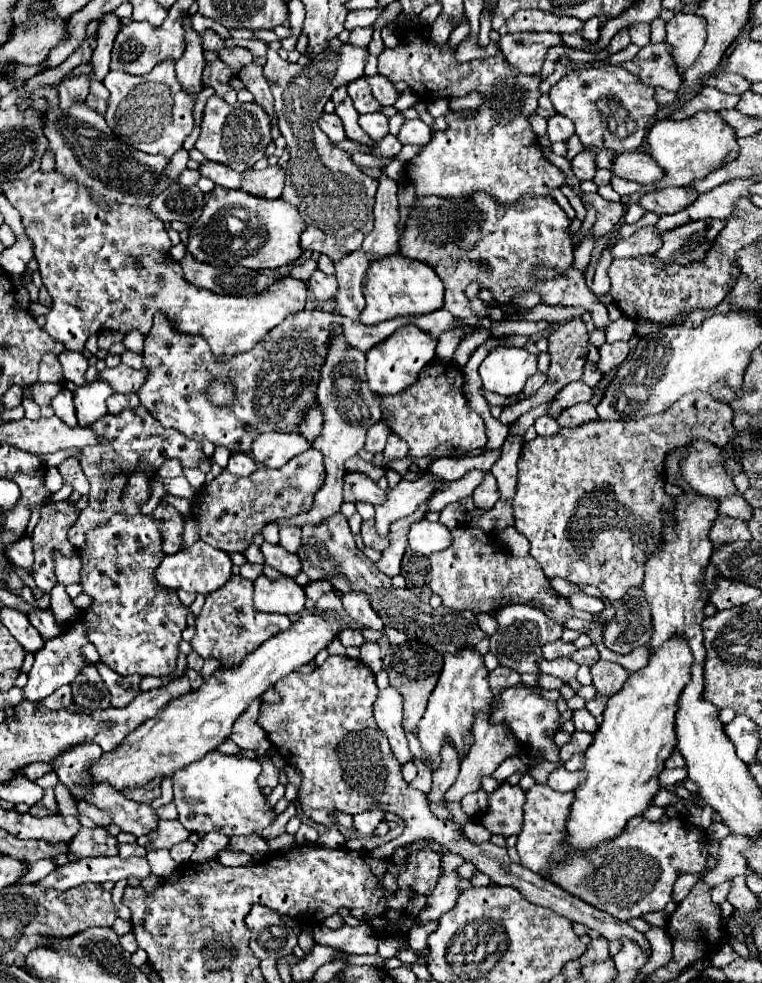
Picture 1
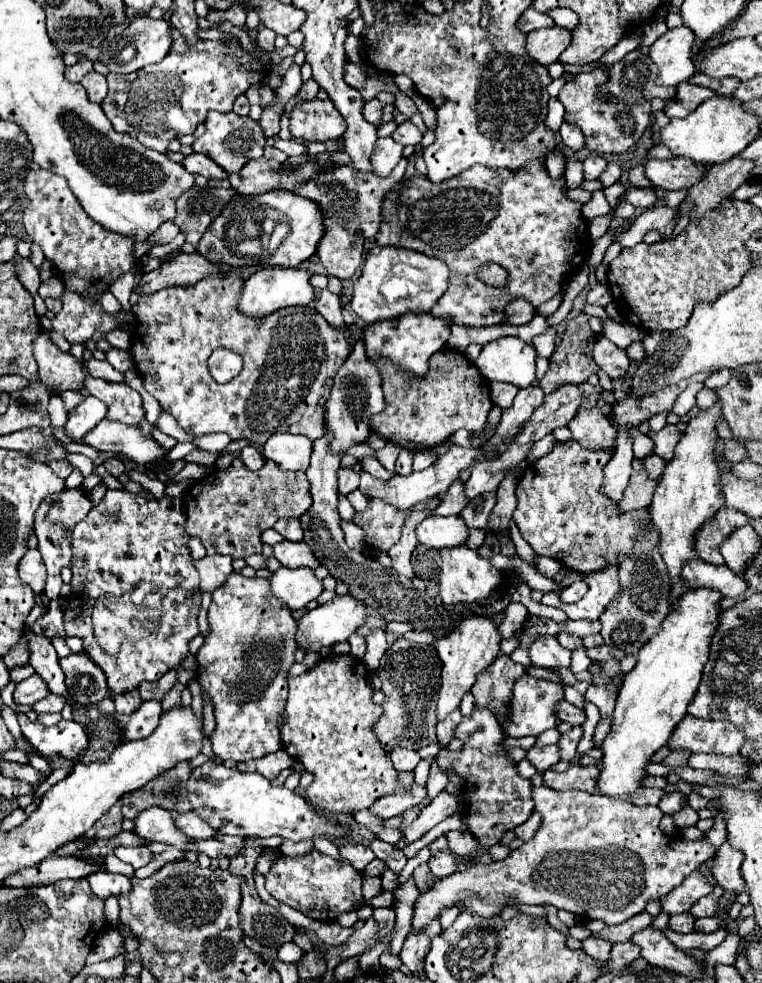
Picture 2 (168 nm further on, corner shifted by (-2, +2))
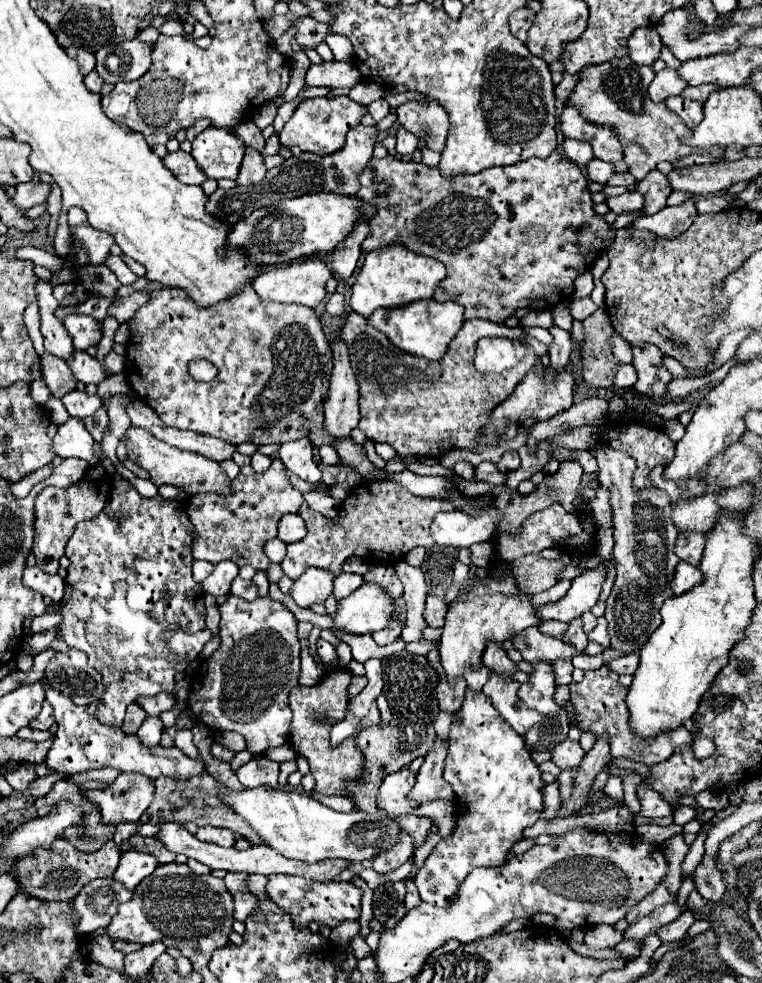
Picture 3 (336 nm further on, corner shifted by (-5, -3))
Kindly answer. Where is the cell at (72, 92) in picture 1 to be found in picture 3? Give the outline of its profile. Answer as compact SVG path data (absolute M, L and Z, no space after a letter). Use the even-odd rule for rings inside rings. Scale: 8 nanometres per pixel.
M68 48L66 52L68 52L72 58L76 58L76 62L78 62L78 66L80 66L82 74L88 74L88 72L94 70L96 58L94 58L92 52L86 52L86 50L82 50L82 48Z

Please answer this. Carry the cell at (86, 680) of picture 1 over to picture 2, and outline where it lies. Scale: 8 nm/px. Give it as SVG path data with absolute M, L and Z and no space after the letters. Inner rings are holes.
M69 655L61 659L61 669L65 673L65 685L69 695L81 703L99 703L109 695L109 687L103 671L85 655Z

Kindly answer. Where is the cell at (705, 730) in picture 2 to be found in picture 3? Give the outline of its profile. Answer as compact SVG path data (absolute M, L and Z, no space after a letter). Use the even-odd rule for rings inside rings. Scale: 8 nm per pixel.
M608 666L586 672L584 680L580 684L570 682L568 688L570 688L570 702L574 706L574 720L570 724L578 726L584 732L592 732L596 738L608 734L612 760L626 758L632 762L642 762L642 764L652 766L652 764L668 760L676 748L688 744L692 738L692 734L684 726L678 726L670 732L662 732L662 736L656 736L654 740L638 740L638 736L634 736L634 732L630 732L630 714L628 714L626 702L624 702L626 688L618 684L618 674L612 672Z

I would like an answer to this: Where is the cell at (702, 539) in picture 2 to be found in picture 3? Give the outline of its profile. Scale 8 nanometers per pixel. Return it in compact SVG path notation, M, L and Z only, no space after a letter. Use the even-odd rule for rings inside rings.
M680 532L676 540L676 556L688 564L698 566L702 558L702 550L706 544L706 534L700 532Z

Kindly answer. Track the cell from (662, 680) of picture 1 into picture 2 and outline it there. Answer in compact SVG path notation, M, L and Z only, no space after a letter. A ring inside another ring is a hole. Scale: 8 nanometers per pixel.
M711 589L687 591L663 621L661 631L639 649L637 665L625 675L619 689L611 731L601 743L603 757L597 779L599 795L627 801L637 789L641 789L641 783L647 777L645 767L651 763L651 757L669 743L675 725L687 715L687 705L697 691L703 665L709 657L711 635L715 633L721 613L721 599L723 595Z

